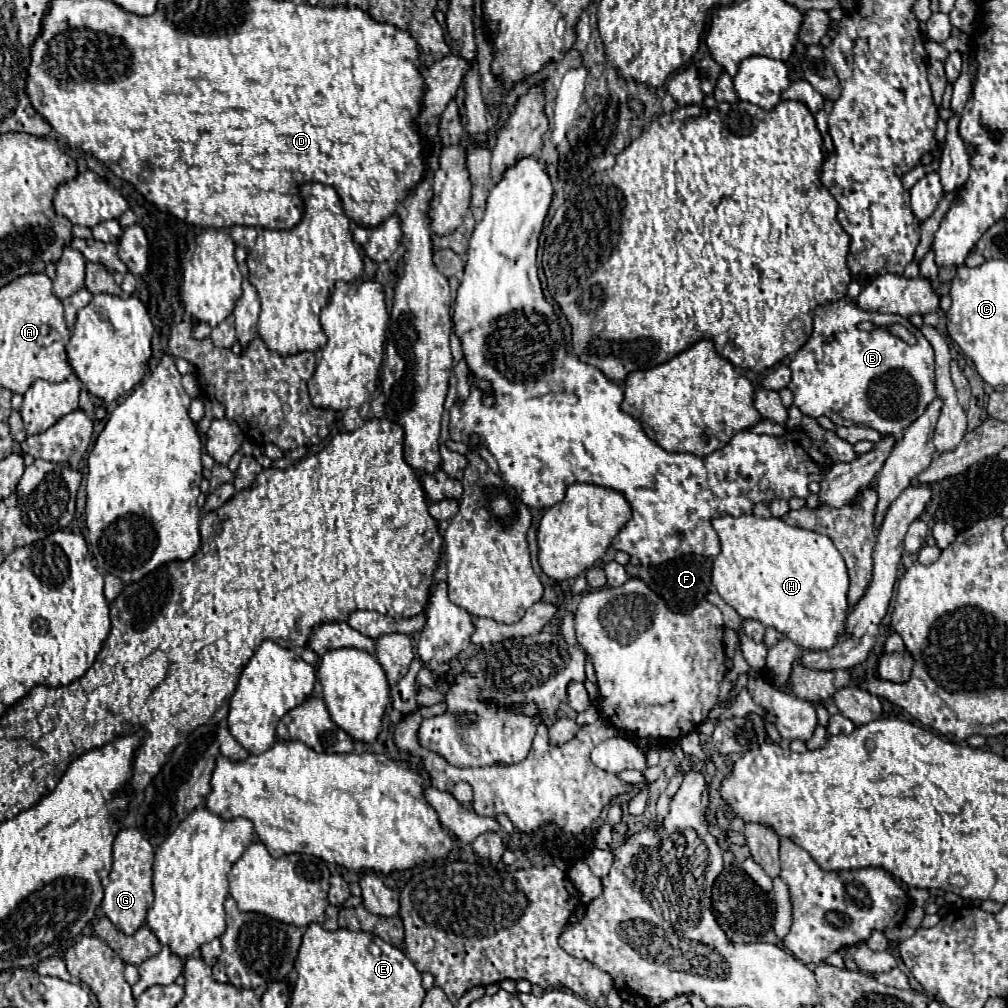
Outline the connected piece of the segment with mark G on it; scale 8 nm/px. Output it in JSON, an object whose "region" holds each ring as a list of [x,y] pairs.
{"region":[[[137,828],[119,830],[113,842],[111,872],[102,880],[104,896],[101,900],[101,910],[123,934],[135,934],[141,926],[145,926],[147,910],[153,904],[151,866],[153,866],[153,846],[149,844],[149,840],[145,840]]]}

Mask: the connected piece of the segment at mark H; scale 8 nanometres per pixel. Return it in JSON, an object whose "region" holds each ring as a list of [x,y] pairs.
{"region":[[[721,516],[713,520],[713,528],[721,540],[721,554],[713,564],[713,586],[719,596],[735,608],[743,620],[759,620],[765,628],[775,628],[803,650],[829,650],[837,638],[845,634],[845,620],[849,614],[847,566],[829,536],[795,528],[779,518],[759,516]]]}

